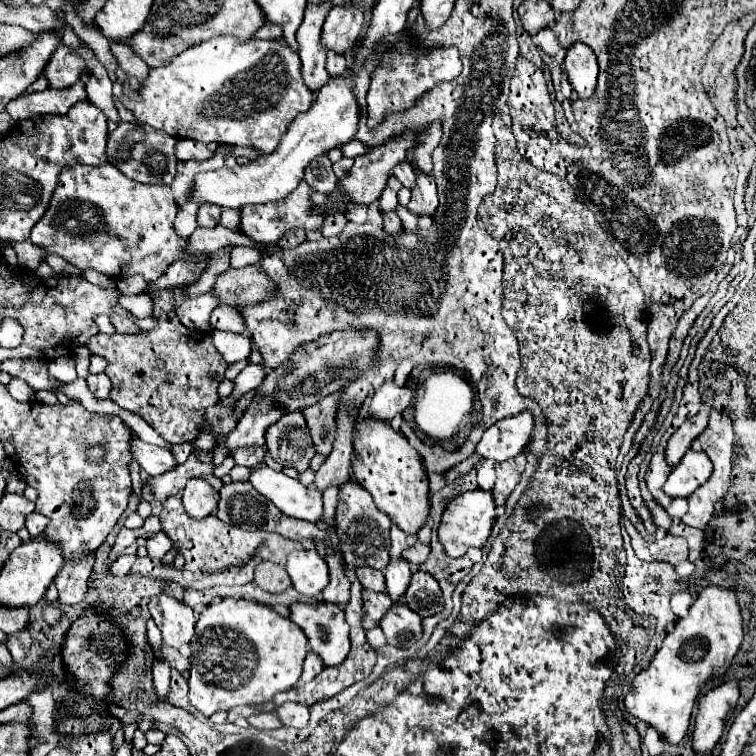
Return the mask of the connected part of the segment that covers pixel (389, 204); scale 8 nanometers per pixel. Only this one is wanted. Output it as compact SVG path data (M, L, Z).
M391 175L389 177L389 183L387 183L385 191L383 191L383 195L379 197L379 209L383 213L397 209L397 193L399 193L399 189L401 189L399 179L395 179L395 175Z

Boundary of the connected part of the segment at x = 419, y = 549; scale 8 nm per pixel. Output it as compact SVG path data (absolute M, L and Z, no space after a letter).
M419 541L411 547L411 549L407 549L405 551L405 555L403 555L403 559L405 561L409 561L409 563L413 563L413 565L423 565L425 561L427 561L427 557L429 557L429 547L427 545L421 545Z

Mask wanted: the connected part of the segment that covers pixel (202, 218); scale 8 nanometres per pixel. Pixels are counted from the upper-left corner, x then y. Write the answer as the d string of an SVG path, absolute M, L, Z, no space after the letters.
M199 207L197 225L213 229L219 225L219 215L221 215L221 207Z

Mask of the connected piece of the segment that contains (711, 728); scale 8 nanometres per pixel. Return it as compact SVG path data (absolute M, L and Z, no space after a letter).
M725 681L699 699L699 713L693 729L693 747L697 753L709 753L717 745L737 699L739 681Z

